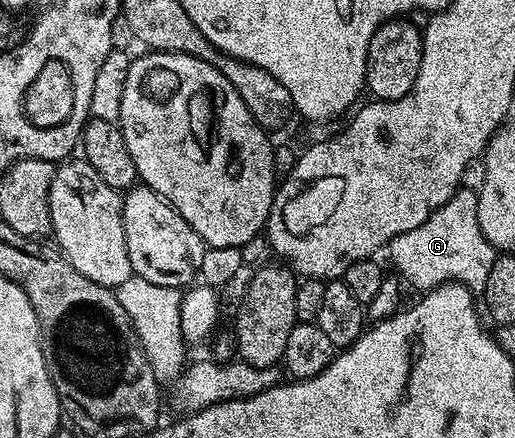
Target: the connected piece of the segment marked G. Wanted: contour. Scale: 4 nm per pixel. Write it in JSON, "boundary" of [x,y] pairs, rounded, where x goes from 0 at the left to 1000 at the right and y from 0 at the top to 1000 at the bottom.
{"boundary":[[[891,432],[858,473],[849,473],[808,523],[777,532],[753,557],[757,591],[771,626],[790,637],[812,669],[841,664],[862,646],[899,646],[917,667],[944,662],[948,623],[963,589],[959,562],[940,541],[928,502],[928,438],[915,432]]]}

